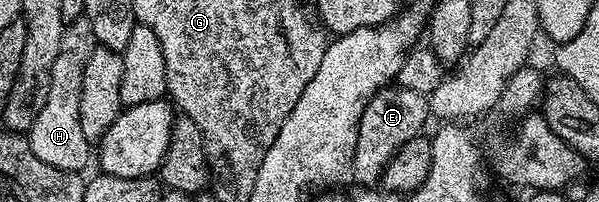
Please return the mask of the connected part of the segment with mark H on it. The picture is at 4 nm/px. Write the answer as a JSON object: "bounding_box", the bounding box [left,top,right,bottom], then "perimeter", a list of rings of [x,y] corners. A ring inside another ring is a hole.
{"bounding_box":[26,16,97,173],"perimeter":[[[84,16],[65,24],[62,47],[58,50],[58,59],[54,59],[54,71],[50,71],[50,95],[46,95],[46,107],[38,111],[31,129],[26,134],[34,155],[38,155],[42,163],[50,163],[50,167],[80,173],[88,165],[90,142],[86,135],[82,135],[80,118],[82,75],[86,72],[86,62],[97,47],[94,27],[90,27]]]}

